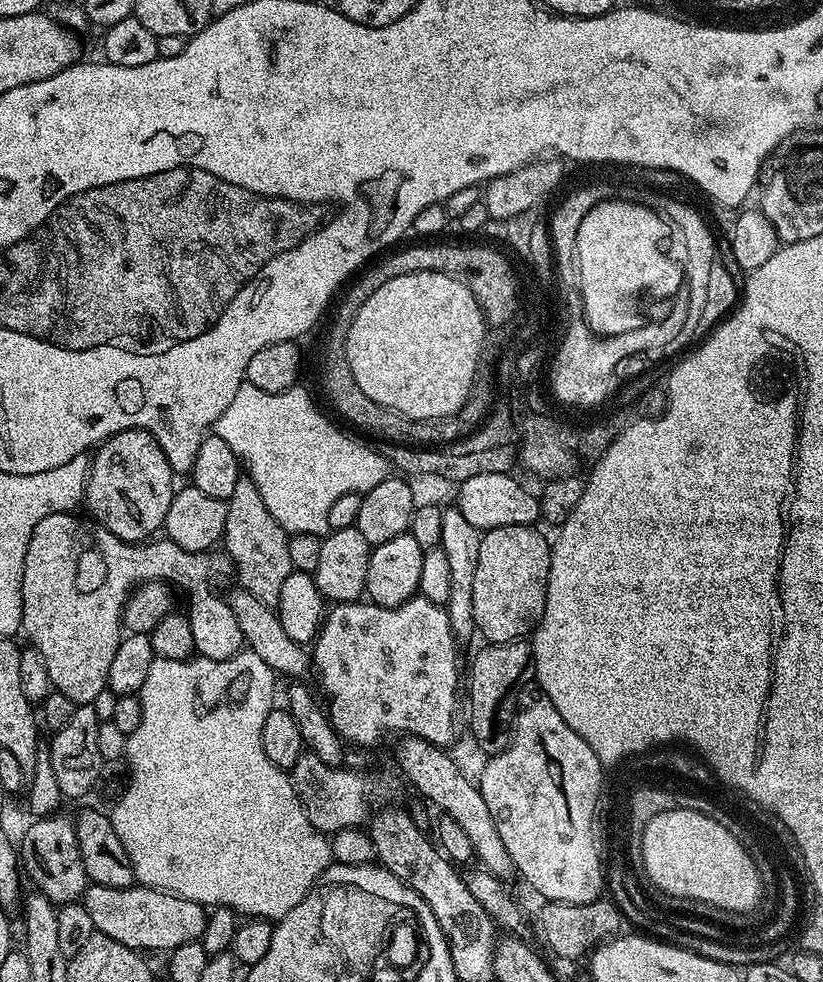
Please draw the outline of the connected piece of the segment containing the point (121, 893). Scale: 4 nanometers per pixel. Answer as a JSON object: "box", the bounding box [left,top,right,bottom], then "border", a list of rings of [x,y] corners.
{"box":[82,883,208,950],"border":[[[89,883],[84,889],[82,903],[97,932],[106,938],[114,938],[114,942],[122,942],[122,946],[137,950],[171,950],[186,942],[199,940],[208,921],[205,905],[143,886],[111,888]]]}

